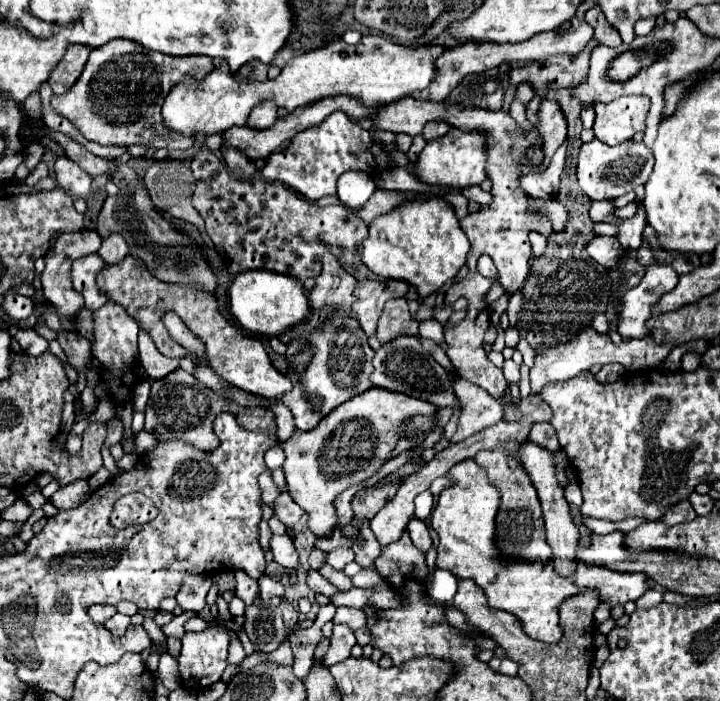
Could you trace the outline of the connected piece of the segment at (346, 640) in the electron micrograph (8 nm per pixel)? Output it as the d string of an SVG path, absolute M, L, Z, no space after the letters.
M334 626L334 634L330 638L330 648L328 648L326 656L322 658L324 664L332 666L332 664L348 658L354 644L356 644L354 632L348 626Z

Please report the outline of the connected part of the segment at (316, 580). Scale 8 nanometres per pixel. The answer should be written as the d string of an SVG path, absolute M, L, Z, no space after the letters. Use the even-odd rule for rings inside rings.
M308 570L308 584L310 584L310 588L312 588L314 592L318 592L318 594L326 594L328 598L332 598L334 594L340 592L332 582L328 582L326 578L322 578L318 570Z

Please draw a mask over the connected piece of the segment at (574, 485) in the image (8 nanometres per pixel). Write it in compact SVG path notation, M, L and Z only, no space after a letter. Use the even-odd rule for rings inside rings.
M570 480L565 489L565 498L568 503L580 507L583 503L583 498L578 482Z

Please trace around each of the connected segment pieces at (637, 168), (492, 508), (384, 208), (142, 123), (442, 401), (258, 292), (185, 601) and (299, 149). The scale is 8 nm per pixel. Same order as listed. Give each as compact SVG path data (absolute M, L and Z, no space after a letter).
M594 138L582 144L576 164L576 174L580 188L590 200L604 200L604 198L618 198L634 190L638 184L644 184L652 172L652 164L654 164L654 156L650 148L644 146L644 142L628 140L618 146L608 146L598 138Z
M462 460L458 464L454 464L446 476L450 480L450 486L440 492L436 506L432 510L432 516L430 516L430 526L438 532L438 538L440 538L436 566L450 570L454 576L458 574L458 578L472 578L484 590L484 596L492 608L502 608L522 620L528 636L532 636L540 642L558 642L560 634L562 634L562 630L558 626L558 606L564 598L580 594L584 588L598 588L600 598L606 600L610 604L610 608L616 604L626 604L628 600L638 600L648 590L644 574L618 574L616 570L608 570L608 568L580 566L574 576L562 578L548 564L500 560L500 552L494 546L494 516L496 516L496 510L500 504L498 490L492 484L488 484L488 480L484 478L484 472L476 466L474 460Z
M376 190L364 206L356 208L356 214L358 214L358 218L362 218L366 224L370 224L376 216L386 214L388 210L392 210L392 208L394 208L396 204L400 204L402 200L404 200L404 198L398 198L396 194Z
M116 38L100 48L92 50L88 64L74 86L64 94L54 94L50 106L68 118L84 138L102 146L146 146L148 150L168 148L168 152L186 150L194 144L194 138L176 138L168 134L162 124L160 108L174 82L182 74L202 78L214 68L214 60L208 56L168 56L148 50L132 40Z
M398 336L382 344L382 348L374 356L374 372L370 376L370 382L374 388L420 398L432 402L438 408L458 406L458 398L452 388L452 376L432 358L430 352L422 348L420 336Z
M250 270L244 274L236 274L230 286L230 308L234 318L252 332L260 332L266 336L284 334L284 330L296 326L310 314L308 296L302 284L284 274L268 272L268 270Z
M186 574L176 594L178 606L186 612L200 612L206 606L206 594L212 586L212 580L206 574Z
M336 110L328 118L324 118L320 126L310 126L304 132L296 134L286 150L274 152L258 174L264 180L290 186L306 200L318 200L322 196L336 196L336 180L348 170L378 178L392 166L396 166L396 162L386 154L384 146L376 144L370 132L350 120L342 110Z

